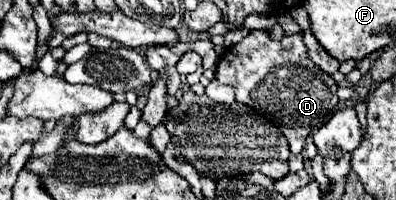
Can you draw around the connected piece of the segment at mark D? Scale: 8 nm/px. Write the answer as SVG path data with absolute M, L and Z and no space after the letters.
M255 29L219 57L215 77L219 83L235 89L235 99L239 103L263 113L271 123L279 125L293 155L303 151L307 135L329 121L339 103L337 83L311 61L303 43L303 33L273 39L269 31Z

